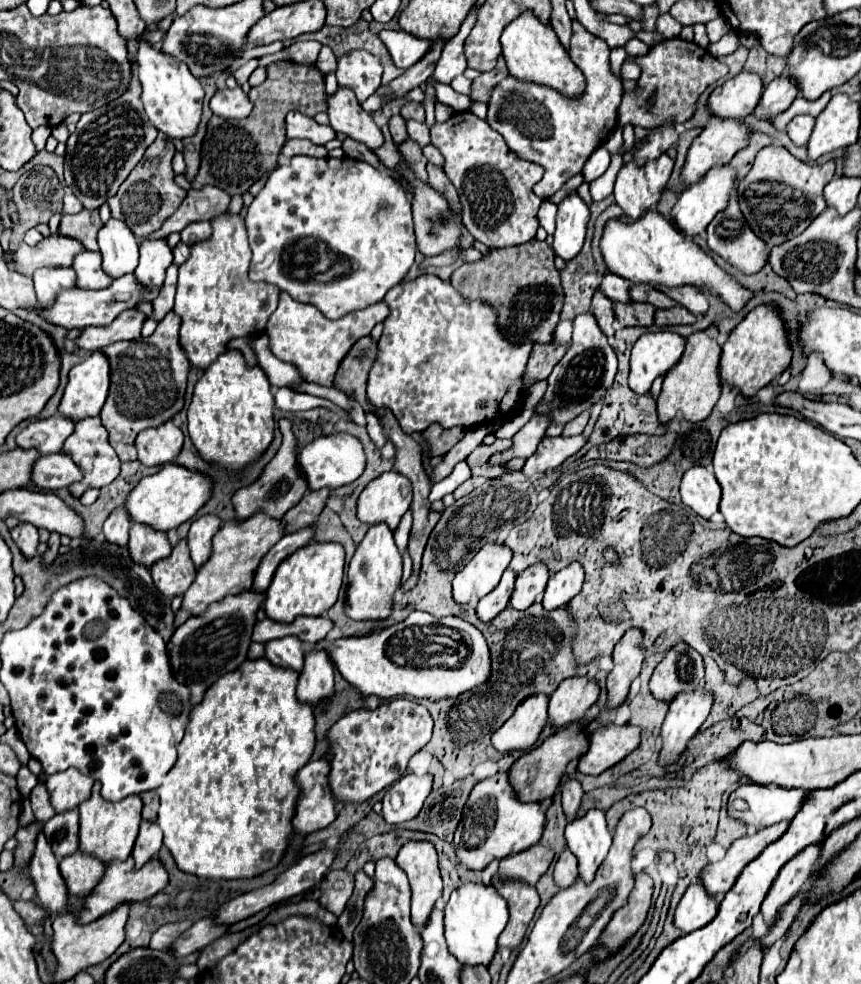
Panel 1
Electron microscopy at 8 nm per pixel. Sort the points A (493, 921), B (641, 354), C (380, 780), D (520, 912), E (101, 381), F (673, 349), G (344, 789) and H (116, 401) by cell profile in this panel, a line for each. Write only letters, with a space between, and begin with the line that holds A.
A
B F
C G
D
E
H

